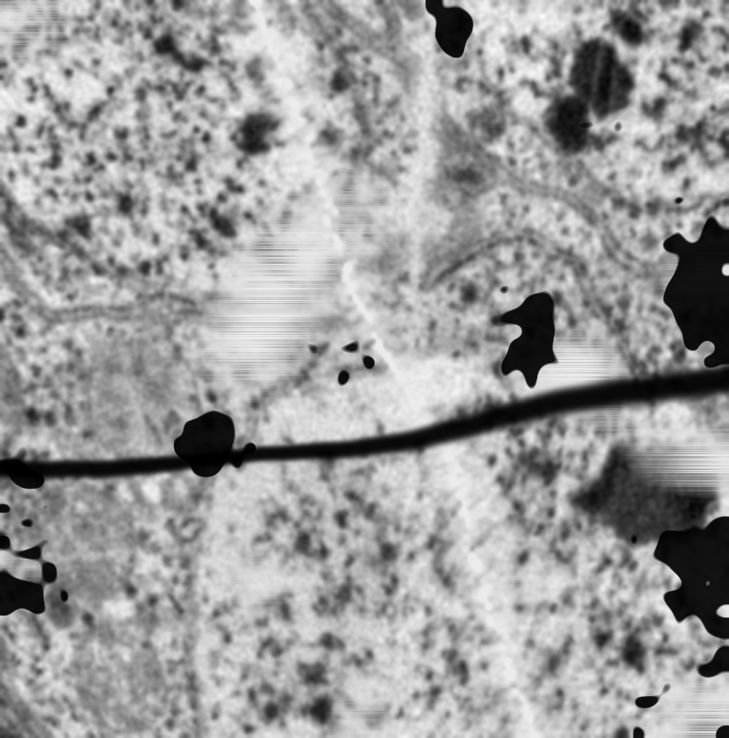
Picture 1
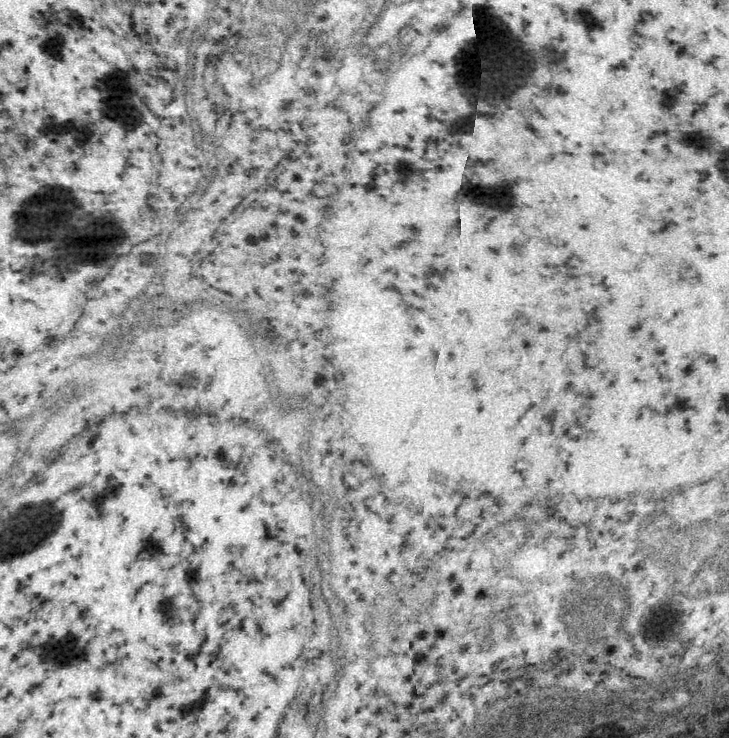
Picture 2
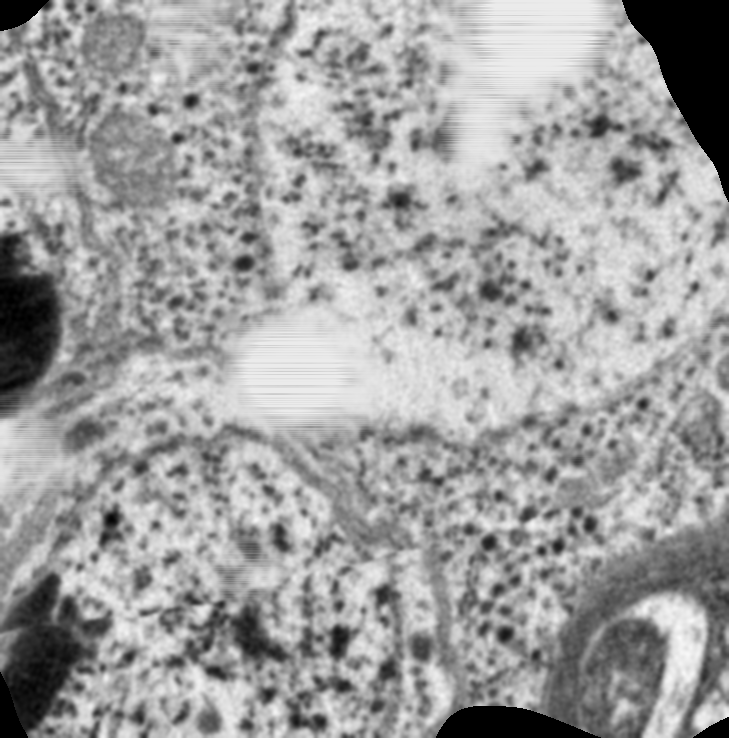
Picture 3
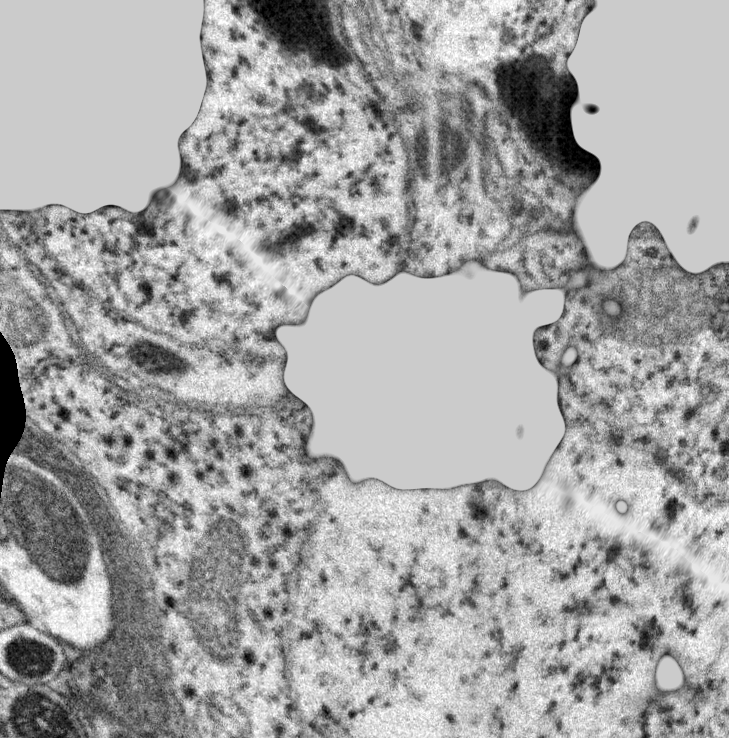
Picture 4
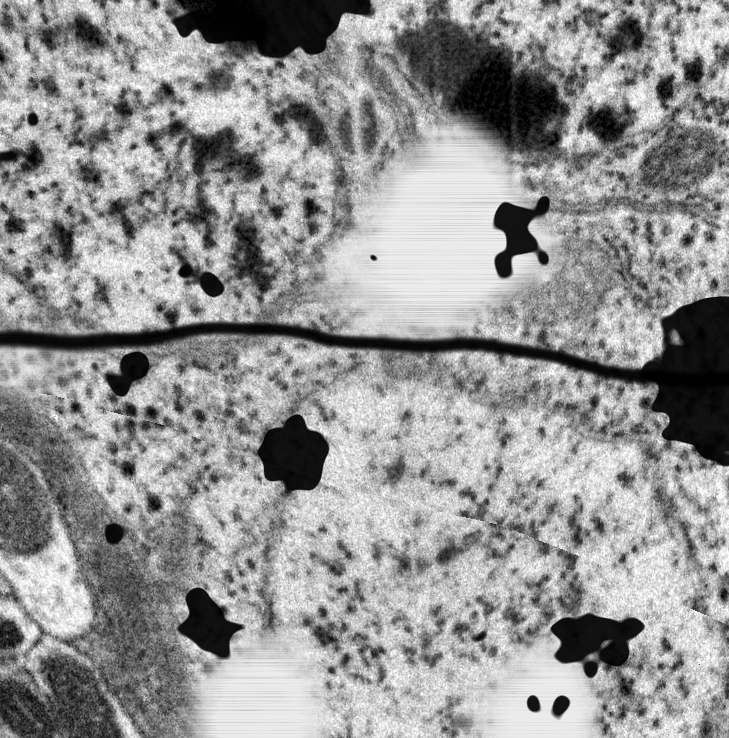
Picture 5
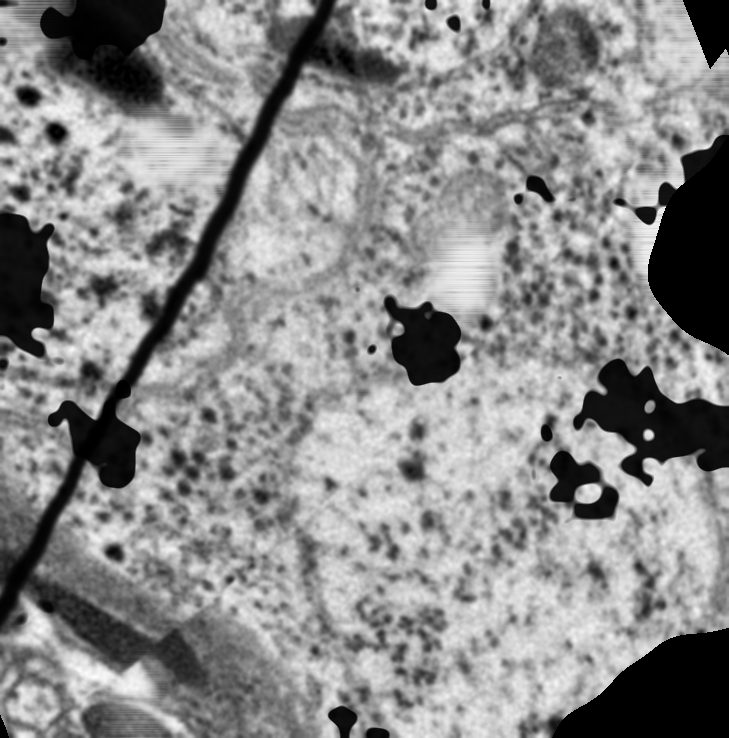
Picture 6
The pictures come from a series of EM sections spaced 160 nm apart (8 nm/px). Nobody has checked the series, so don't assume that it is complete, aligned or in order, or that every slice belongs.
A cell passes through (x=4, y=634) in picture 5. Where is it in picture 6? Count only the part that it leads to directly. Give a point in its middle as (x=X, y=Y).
(x=37, y=703)

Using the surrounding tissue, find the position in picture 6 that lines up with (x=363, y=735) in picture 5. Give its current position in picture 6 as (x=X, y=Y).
(x=424, y=699)

